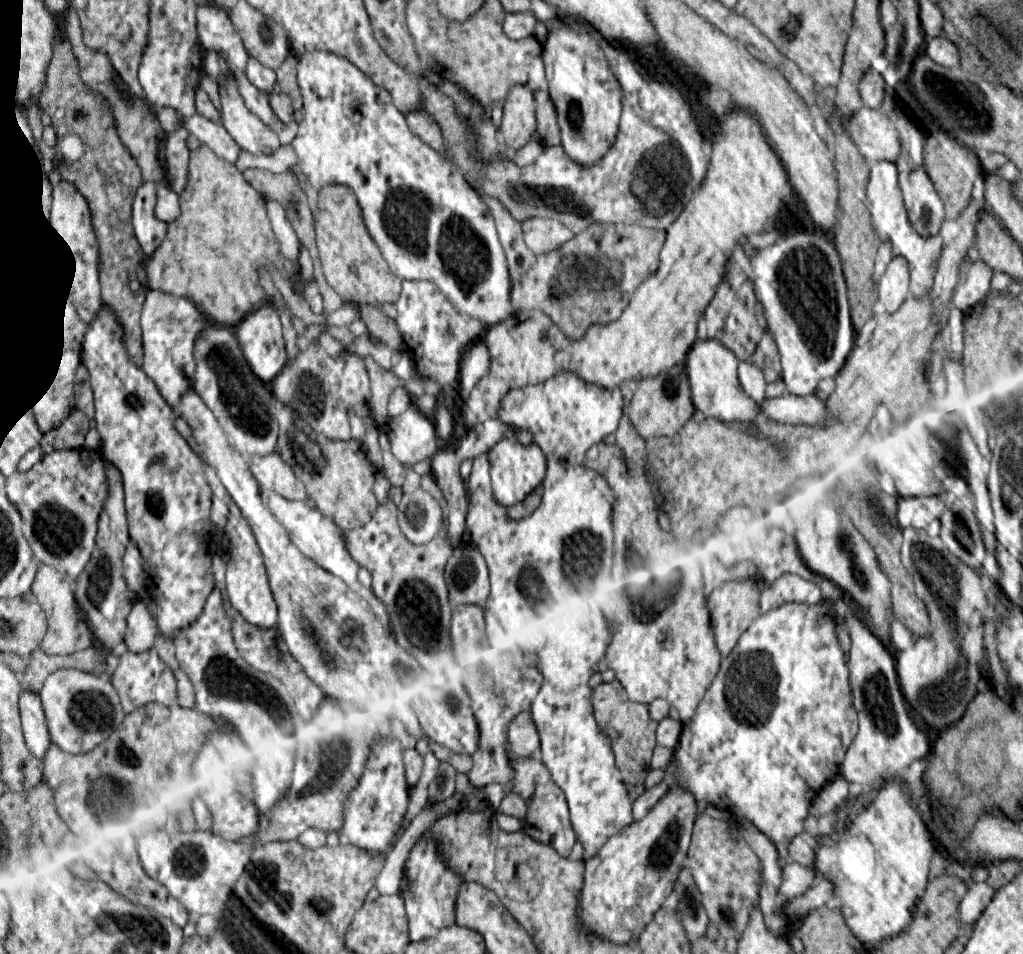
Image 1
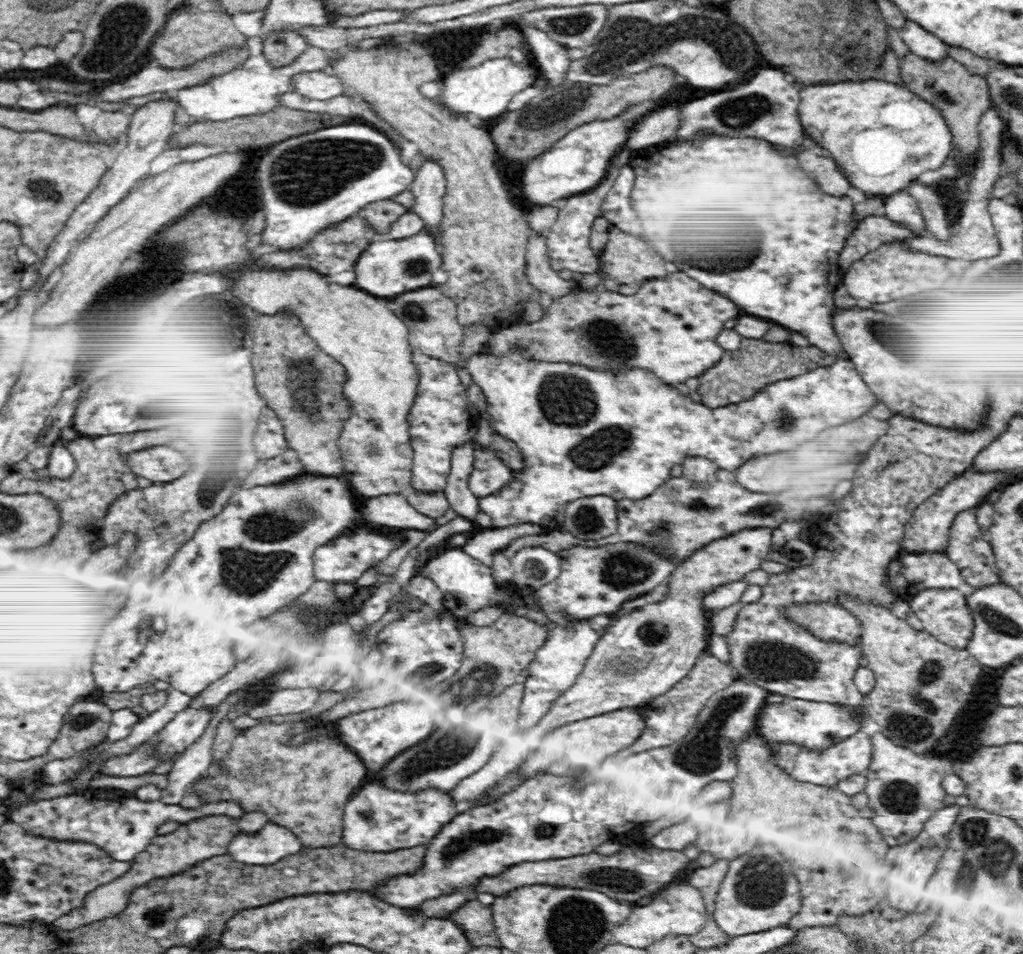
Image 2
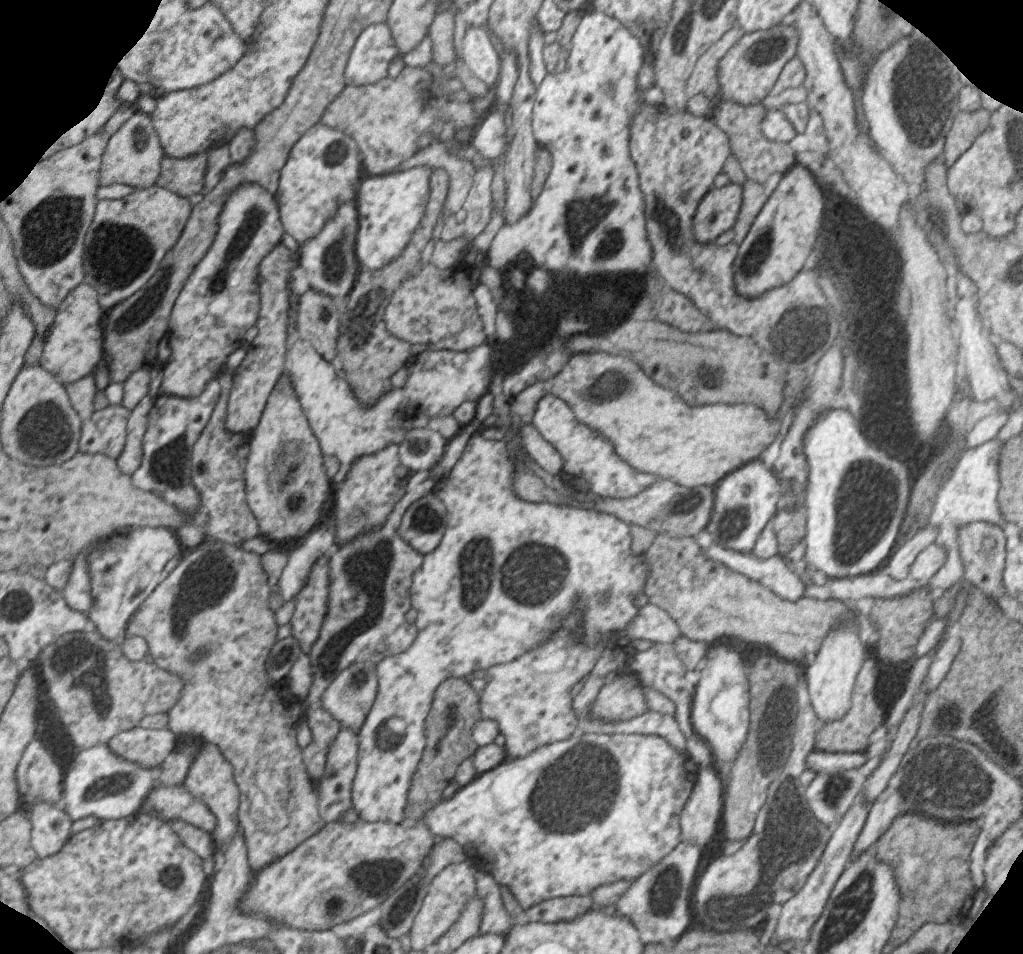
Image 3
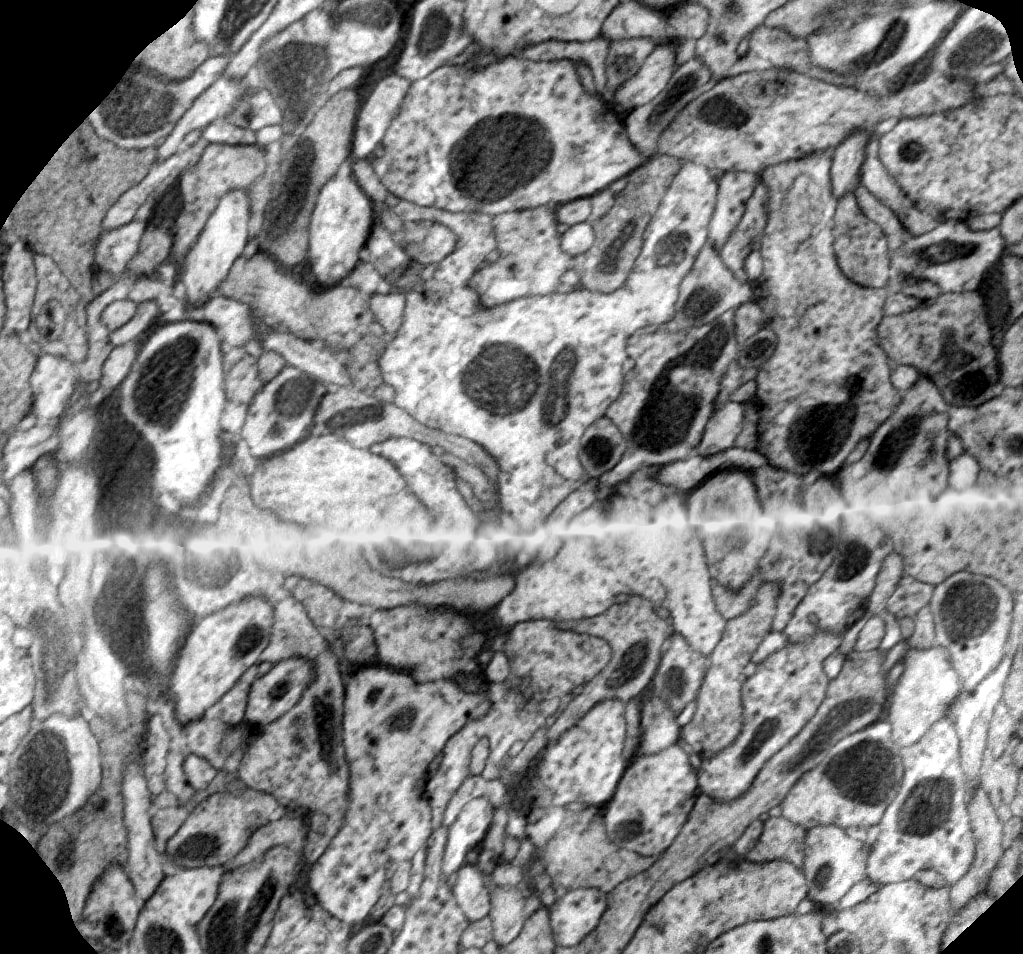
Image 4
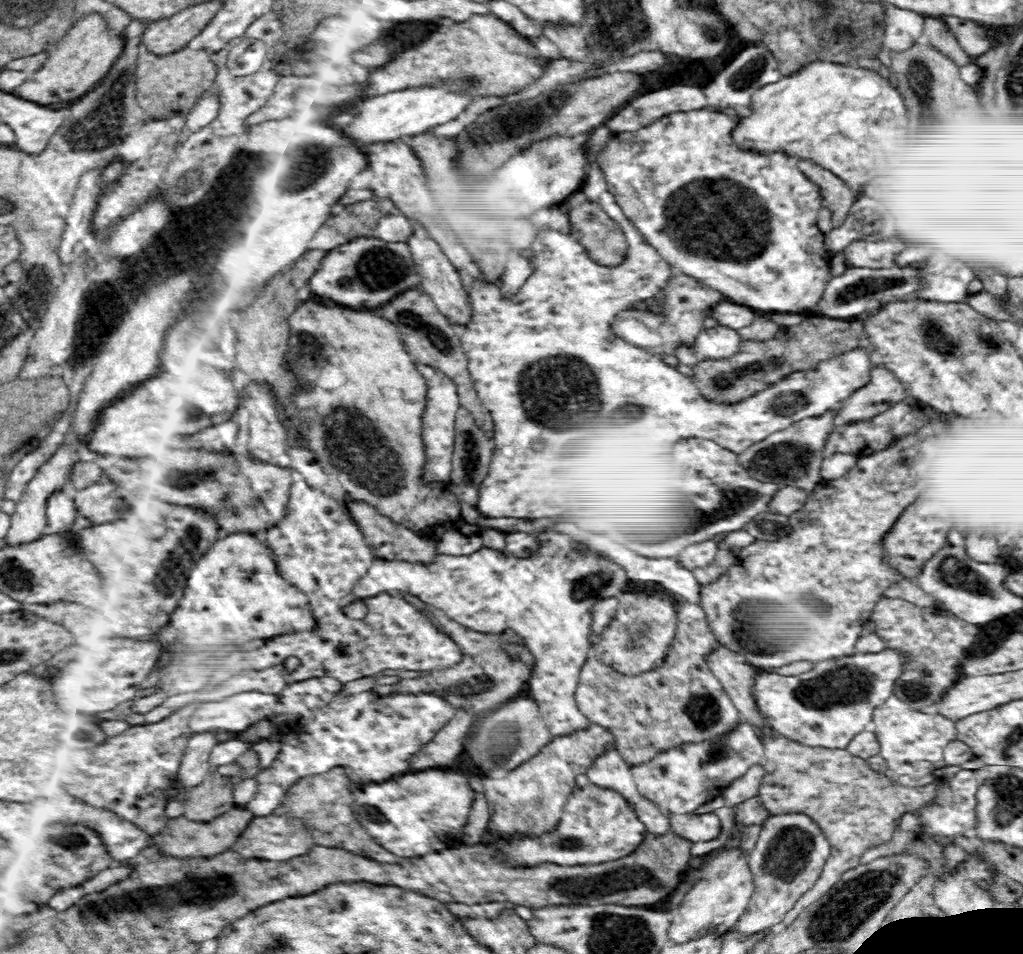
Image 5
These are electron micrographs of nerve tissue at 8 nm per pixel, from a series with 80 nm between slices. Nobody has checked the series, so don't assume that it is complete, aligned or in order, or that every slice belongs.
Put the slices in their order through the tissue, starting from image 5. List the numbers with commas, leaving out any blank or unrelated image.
5, 4, 3, 2, 1

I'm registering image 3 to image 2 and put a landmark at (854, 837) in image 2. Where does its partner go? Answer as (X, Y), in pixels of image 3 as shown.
(13, 547)

